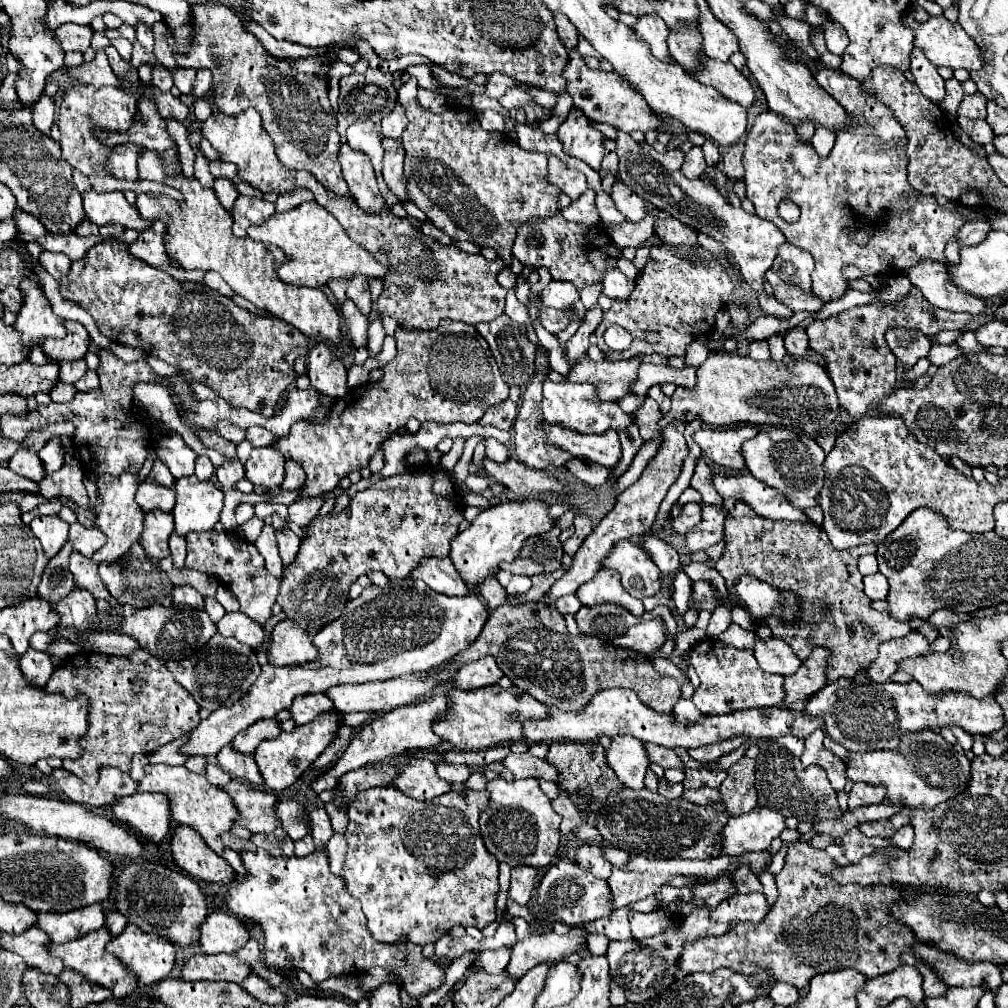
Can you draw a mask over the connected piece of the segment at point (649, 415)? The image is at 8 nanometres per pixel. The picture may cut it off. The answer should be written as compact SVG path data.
M646 395L644 403L632 413L634 423L640 427L640 437L644 441L650 441L654 437L662 437L662 431L658 429L658 421L660 421L660 411L658 411L658 403Z

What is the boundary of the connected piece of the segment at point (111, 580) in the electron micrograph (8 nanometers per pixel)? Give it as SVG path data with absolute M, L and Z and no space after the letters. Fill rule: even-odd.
M136 543L132 547L132 567L130 567L130 553L126 557L122 557L118 563L114 565L100 565L100 577L106 585L106 589L110 591L110 595L120 603L120 605L132 605L132 607L150 607L154 603L160 605L170 605L172 603L172 581L168 579L168 575L160 569L158 561L150 559L144 549Z

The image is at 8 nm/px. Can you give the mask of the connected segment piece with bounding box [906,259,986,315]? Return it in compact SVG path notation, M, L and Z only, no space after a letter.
M926 259L912 269L906 269L906 275L912 281L912 285L916 285L934 307L970 313L970 315L986 313L984 299L964 293L954 283L950 283L946 265L942 263Z

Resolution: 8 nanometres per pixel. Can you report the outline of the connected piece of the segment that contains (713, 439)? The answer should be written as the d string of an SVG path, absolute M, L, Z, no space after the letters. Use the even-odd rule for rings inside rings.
M746 425L726 431L716 429L698 429L694 433L694 441L700 445L702 453L708 455L716 465L740 471L744 469L742 443L752 439L758 433L758 427Z

